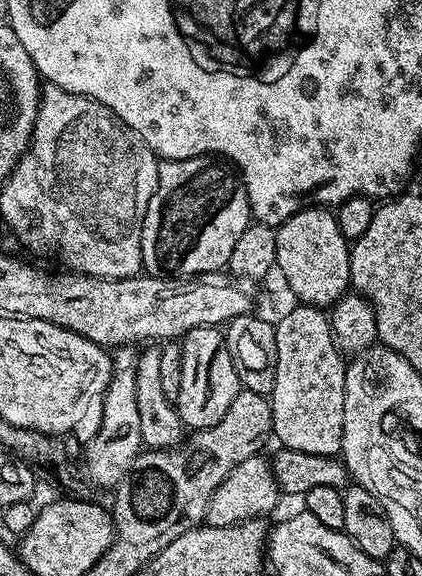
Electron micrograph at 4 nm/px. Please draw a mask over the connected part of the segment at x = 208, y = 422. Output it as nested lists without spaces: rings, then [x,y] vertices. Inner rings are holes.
[[[218,327],[191,328],[191,332],[180,339],[180,344],[183,380],[179,380],[179,396],[175,400],[177,415],[190,431],[206,430],[223,420],[227,408],[231,408],[231,400],[235,400],[243,387],[235,372],[225,335]]]

